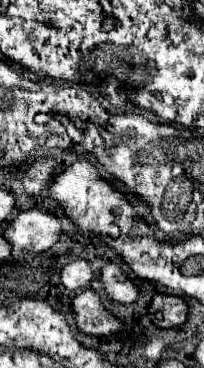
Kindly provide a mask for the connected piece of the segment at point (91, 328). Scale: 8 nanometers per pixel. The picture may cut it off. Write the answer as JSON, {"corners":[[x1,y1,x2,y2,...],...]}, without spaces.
{"corners":[[90,290,76,294,70,302,70,308,76,316,76,326,82,334,110,336,122,328,122,322,116,320,110,312,106,312,98,296]]}

